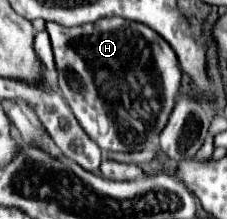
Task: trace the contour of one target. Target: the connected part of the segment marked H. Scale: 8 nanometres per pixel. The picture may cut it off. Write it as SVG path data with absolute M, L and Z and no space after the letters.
M107 17L81 27L63 27L49 21L47 33L53 43L59 87L85 133L99 143L101 149L109 151L155 149L159 145L159 133L173 111L181 83L179 61L169 43L157 37L147 25L125 21L123 17Z

